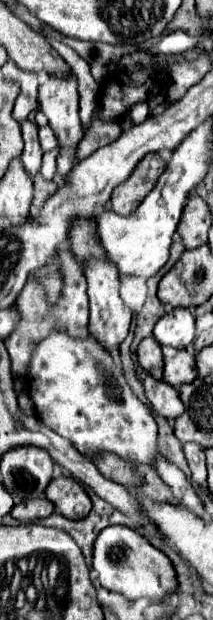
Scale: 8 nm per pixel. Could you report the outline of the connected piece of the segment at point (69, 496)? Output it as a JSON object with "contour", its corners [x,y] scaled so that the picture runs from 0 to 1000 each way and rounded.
{"contour":[[[319,768],[244,771],[216,787],[216,803],[263,816],[282,829],[300,829],[329,839],[376,839],[413,832],[432,819],[432,810],[385,781]]]}

